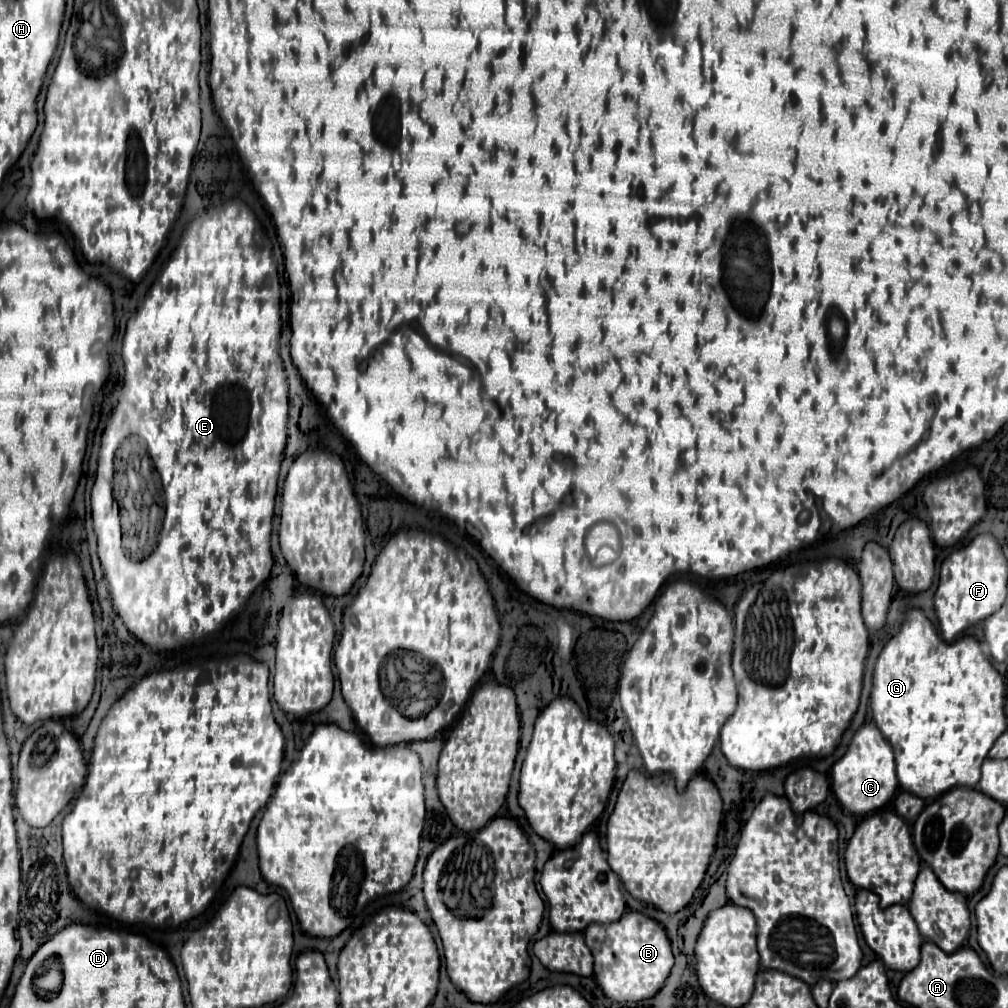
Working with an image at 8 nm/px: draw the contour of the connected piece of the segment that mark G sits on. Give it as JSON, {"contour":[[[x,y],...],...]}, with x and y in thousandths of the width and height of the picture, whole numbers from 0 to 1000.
{"contour":[[[901,604],[893,626],[871,650],[863,689],[867,715],[875,729],[883,735],[889,749],[889,769],[893,781],[899,781],[899,785],[915,793],[929,793],[942,781],[968,781],[976,751],[986,735],[998,725],[996,695],[998,678],[974,648],[968,632],[952,632],[938,638],[915,604]]]}

